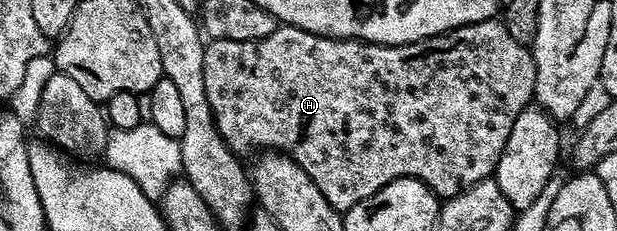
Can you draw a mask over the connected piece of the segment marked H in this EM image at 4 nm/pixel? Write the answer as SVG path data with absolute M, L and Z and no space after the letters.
M490 20L472 22L445 34L436 34L418 42L408 42L398 46L384 46L378 42L359 42L355 38L329 38L325 34L313 34L298 26L278 25L271 36L263 40L219 40L212 39L206 45L203 56L203 84L207 87L207 102L211 104L211 112L215 116L215 124L219 128L219 136L238 156L256 155L258 152L276 152L286 154L311 180L315 180L315 188L323 192L327 204L331 204L338 212L351 209L359 200L367 200L367 196L375 196L379 188L391 184L400 178L414 178L427 184L438 199L454 198L464 190L470 190L484 178L490 177L497 169L497 161L505 151L507 136L511 136L511 128L515 120L519 120L519 112L530 109L535 92L535 60L530 47L519 44L519 40L507 32L504 21Z

